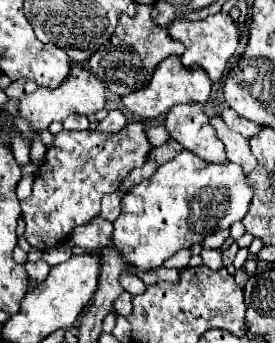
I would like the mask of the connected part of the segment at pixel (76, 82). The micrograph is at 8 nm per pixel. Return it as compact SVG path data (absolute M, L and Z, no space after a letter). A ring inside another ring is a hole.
M73 64L69 78L55 90L47 90L47 88L37 88L31 96L25 96L19 100L19 116L23 116L23 120L27 120L31 124L31 128L35 128L35 136L49 128L51 122L61 122L71 114L83 114L83 116L91 116L97 114L99 110L105 108L105 86L103 82L91 74L89 70Z

